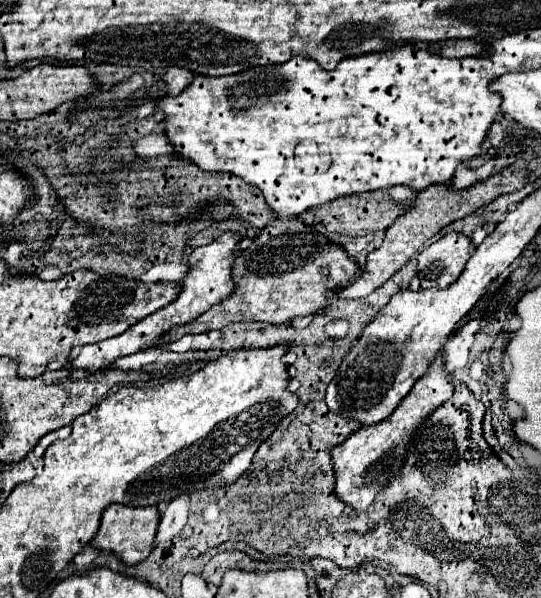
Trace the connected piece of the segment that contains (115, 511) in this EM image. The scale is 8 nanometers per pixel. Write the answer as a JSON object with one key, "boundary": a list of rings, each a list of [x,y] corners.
{"boundary":[[[110,505],[102,513],[102,523],[96,537],[90,541],[90,547],[100,551],[112,551],[122,563],[136,565],[146,559],[152,551],[152,543],[156,537],[160,515],[156,507],[126,507],[126,505]]]}

